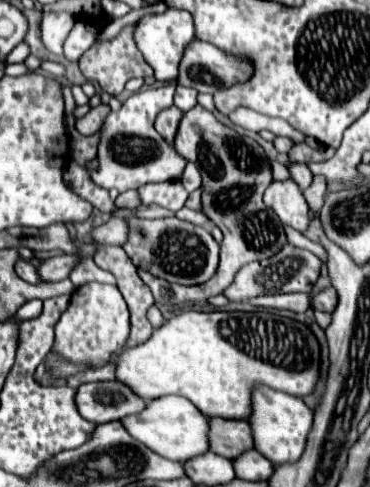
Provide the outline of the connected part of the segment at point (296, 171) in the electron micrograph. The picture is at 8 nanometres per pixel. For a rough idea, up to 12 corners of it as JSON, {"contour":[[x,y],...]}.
{"contour":[[291,163],[291,179],[301,191],[311,185],[313,175],[307,165]]}

